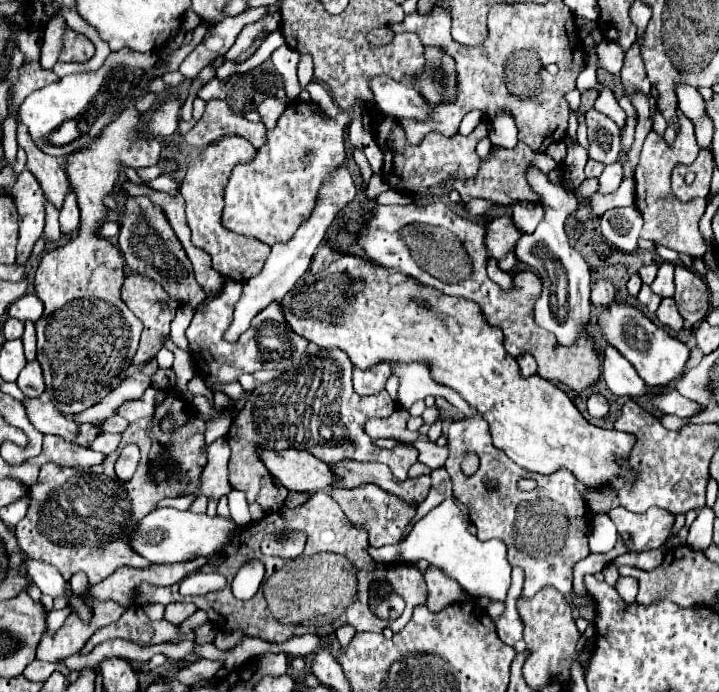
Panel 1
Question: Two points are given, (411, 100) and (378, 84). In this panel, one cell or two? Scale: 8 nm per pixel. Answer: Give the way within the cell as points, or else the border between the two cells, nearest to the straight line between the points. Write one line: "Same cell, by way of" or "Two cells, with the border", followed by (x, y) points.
Same cell, by way of (412, 96), (390, 93)

